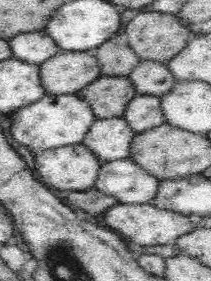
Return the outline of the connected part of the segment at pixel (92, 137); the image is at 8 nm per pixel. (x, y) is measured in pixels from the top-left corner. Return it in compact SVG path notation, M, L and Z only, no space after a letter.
M122 117L97 119L81 143L102 161L126 159L135 134Z

